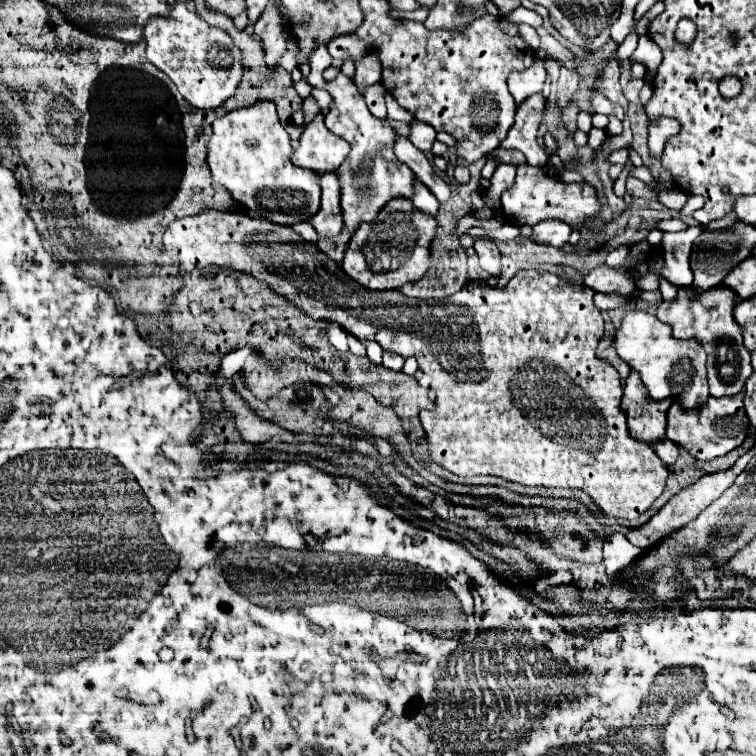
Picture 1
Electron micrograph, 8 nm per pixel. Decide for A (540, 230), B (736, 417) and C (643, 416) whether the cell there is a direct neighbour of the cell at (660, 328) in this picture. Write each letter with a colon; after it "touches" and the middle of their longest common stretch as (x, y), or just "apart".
A: apart
B: touches (691, 408)
C: touches (648, 389)

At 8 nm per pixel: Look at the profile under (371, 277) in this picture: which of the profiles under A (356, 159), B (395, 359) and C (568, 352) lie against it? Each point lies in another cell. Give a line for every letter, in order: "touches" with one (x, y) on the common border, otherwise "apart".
A: touches (379, 210)
B: apart
C: touches (366, 287)

